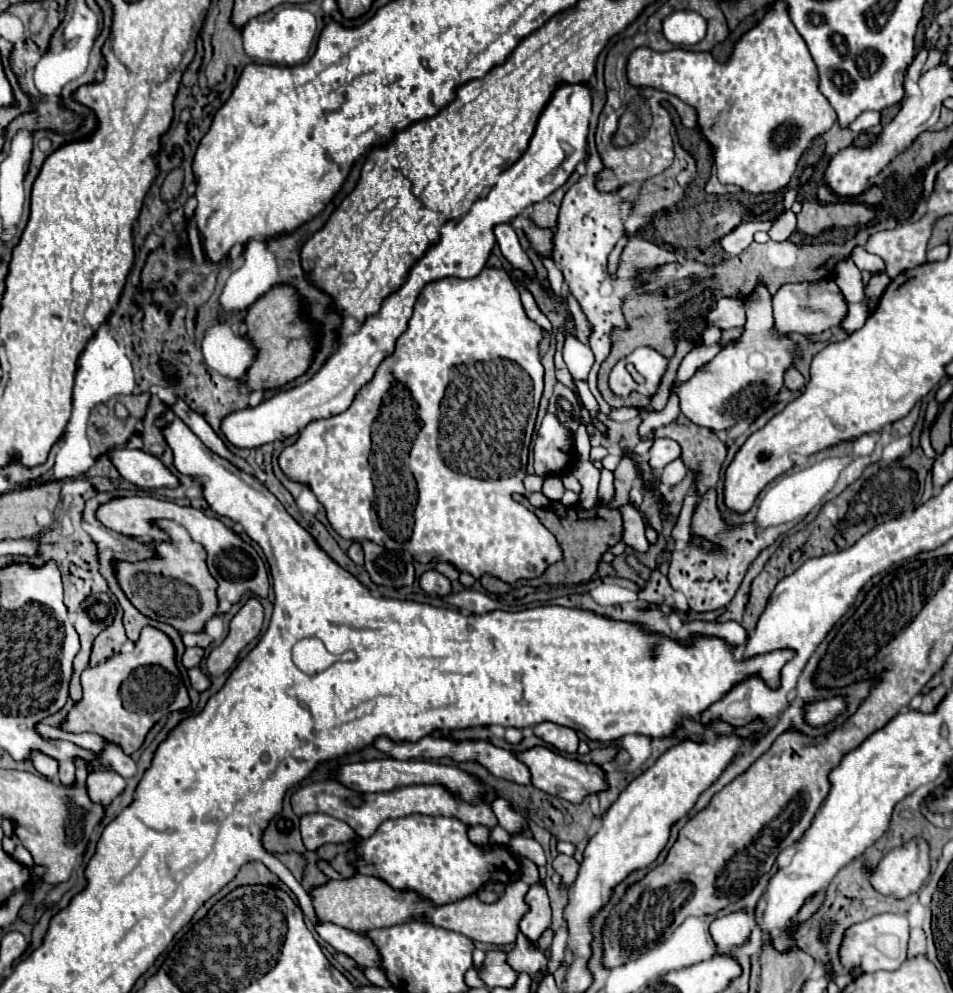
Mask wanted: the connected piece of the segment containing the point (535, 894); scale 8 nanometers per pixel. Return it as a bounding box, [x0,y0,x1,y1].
[520,857,552,945]

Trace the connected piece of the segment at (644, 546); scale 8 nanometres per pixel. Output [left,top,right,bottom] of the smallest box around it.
[618,505,648,553]

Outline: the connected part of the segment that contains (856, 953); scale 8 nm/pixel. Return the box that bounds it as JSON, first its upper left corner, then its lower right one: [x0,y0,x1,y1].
[840,913,910,973]

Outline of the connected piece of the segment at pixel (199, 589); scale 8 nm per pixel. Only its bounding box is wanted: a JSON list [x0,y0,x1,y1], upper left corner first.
[116,523,218,633]

